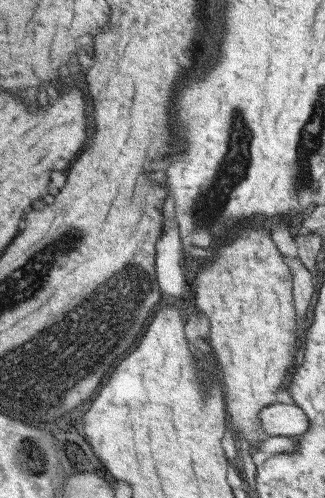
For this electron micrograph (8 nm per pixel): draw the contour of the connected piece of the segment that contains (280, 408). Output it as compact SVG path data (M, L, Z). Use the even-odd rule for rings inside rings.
M273 403L258 412L258 419L268 436L297 436L307 428L307 418L297 406Z

